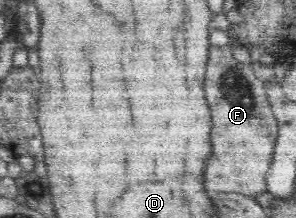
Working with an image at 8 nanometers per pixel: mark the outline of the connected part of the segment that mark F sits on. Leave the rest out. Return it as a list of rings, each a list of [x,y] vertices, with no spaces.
[[[228,45],[224,47],[211,47],[210,55],[208,56],[207,64],[207,76],[205,76],[205,88],[207,88],[207,100],[213,100],[211,102],[211,118],[215,120],[215,132],[211,132],[211,140],[215,140],[215,160],[211,160],[211,172],[207,172],[207,192],[213,190],[213,192],[239,192],[242,195],[255,196],[265,192],[265,176],[267,176],[267,170],[269,170],[269,162],[273,158],[273,150],[275,150],[275,140],[277,140],[278,121],[274,117],[270,101],[267,100],[265,84],[262,80],[259,80],[253,73],[251,66],[244,61],[236,59],[232,55],[232,48]]]

